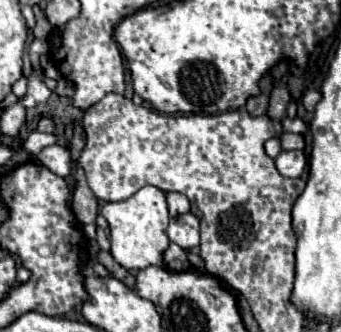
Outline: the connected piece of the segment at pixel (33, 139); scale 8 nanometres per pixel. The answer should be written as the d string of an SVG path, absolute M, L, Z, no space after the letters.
M35 130L29 135L23 147L31 154L36 155L44 147L55 144L57 140L58 137L55 134L42 133Z

